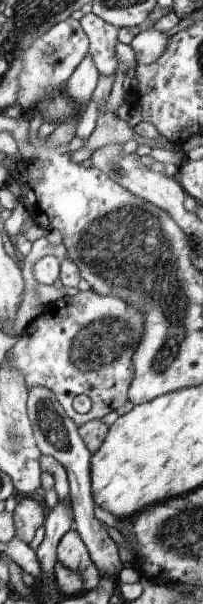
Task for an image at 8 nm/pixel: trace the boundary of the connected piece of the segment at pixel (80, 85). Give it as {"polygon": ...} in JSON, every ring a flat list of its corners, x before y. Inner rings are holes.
{"polygon":[[88,54,68,80,65,93,80,110,83,110,91,101,99,76,97,67,91,55]]}

